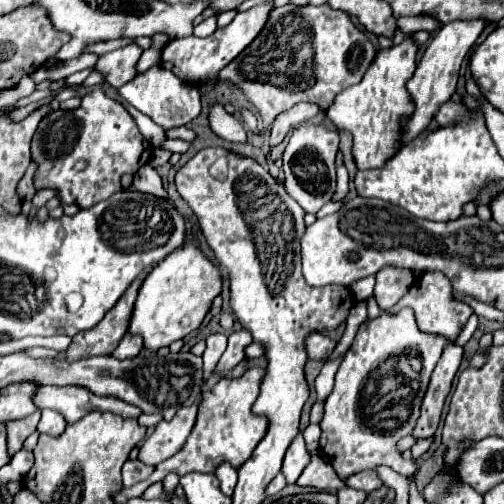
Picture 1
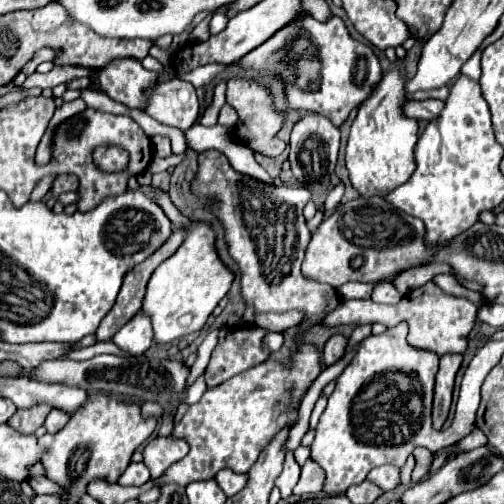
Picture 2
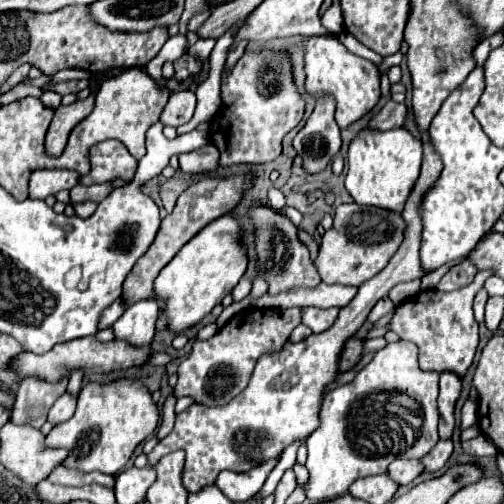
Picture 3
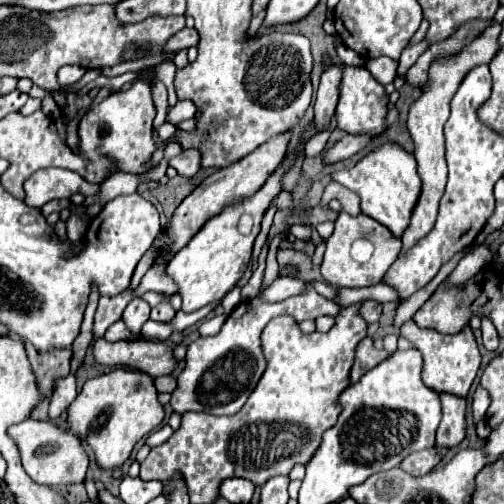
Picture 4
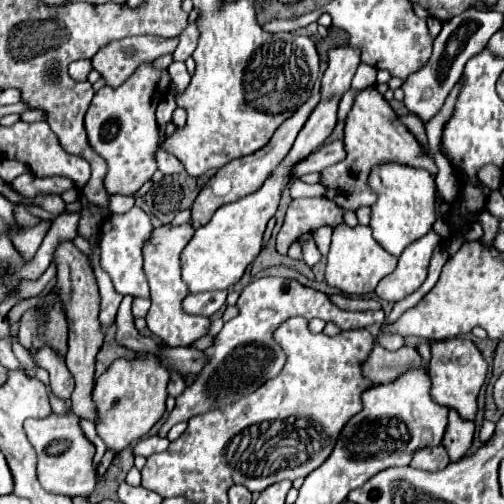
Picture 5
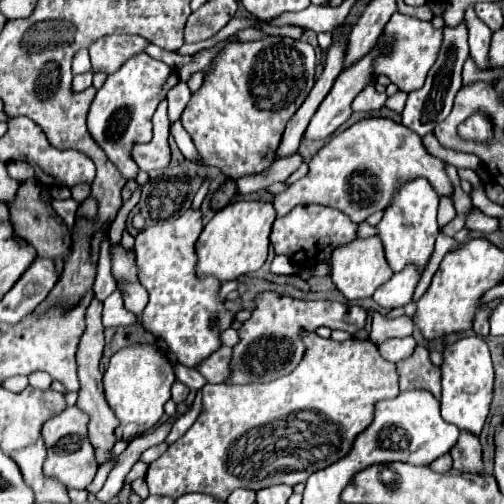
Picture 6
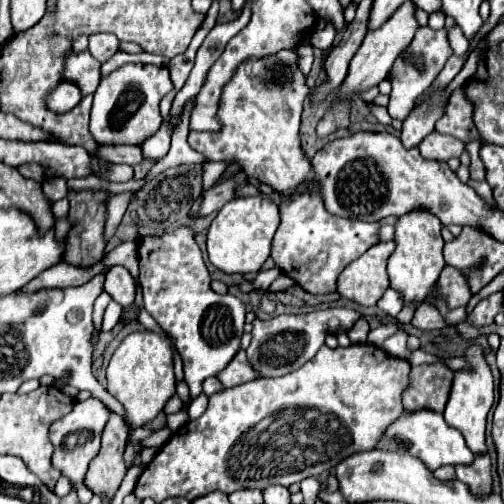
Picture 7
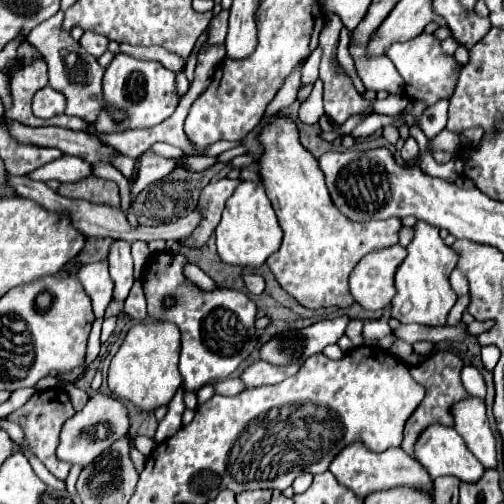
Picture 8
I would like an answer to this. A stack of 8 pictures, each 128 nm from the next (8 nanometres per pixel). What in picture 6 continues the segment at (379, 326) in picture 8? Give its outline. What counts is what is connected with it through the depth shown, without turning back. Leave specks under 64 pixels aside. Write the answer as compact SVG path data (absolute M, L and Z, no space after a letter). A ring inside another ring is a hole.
M408 264L404 270L396 272L386 284L382 284L372 298L382 308L388 308L388 310L404 306L404 304L412 302L418 280L420 280L420 270L414 264Z

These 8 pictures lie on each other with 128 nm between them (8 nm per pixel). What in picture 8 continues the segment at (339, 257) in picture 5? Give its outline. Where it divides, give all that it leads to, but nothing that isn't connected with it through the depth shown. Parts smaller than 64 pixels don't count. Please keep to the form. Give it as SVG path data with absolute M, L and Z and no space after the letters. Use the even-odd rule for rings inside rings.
M400 244L380 248L364 256L350 274L350 294L366 310L382 310L392 302L394 272L404 260L406 250Z

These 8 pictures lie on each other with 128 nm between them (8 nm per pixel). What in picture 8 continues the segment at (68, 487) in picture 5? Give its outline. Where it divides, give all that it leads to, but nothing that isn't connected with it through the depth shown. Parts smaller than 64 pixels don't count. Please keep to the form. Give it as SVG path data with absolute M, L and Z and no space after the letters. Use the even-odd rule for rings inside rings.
M94 394L88 404L76 412L72 418L68 418L62 426L60 432L60 444L56 450L58 460L68 462L68 464L78 464L78 466L88 466L94 458L98 458L114 440L118 440L120 436L126 436L130 428L128 422L128 410L126 406L122 406L118 400L114 400L112 396L106 394Z

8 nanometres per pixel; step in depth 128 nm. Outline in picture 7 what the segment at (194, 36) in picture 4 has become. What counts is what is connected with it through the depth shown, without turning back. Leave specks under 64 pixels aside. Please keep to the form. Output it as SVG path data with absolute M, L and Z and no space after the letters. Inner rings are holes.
M92 34L88 50L98 62L108 62L120 50L120 40L114 34Z

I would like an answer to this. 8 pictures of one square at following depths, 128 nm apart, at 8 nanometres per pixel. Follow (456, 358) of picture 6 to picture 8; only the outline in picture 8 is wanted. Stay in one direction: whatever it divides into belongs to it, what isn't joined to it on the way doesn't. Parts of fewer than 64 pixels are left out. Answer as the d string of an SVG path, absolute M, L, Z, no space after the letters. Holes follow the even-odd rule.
M466 396L452 406L454 430L464 438L468 450L486 468L496 468L496 440L486 418L486 402L478 396Z

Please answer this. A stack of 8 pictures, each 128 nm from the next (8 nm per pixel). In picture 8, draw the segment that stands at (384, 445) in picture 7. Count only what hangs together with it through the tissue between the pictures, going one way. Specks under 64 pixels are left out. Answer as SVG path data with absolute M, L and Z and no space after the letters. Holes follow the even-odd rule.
M430 424L418 436L418 440L414 444L414 456L428 470L428 474L432 478L450 474L450 476L460 478L462 482L472 482L472 480L480 480L480 476L484 472L484 466L476 460L476 456L472 456L472 452L468 452L460 434L452 426L444 426L444 424Z

